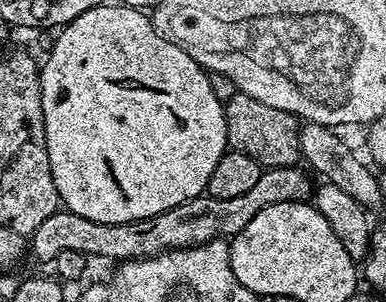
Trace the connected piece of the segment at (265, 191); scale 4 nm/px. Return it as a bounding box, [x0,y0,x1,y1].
[28,164,312,264]

